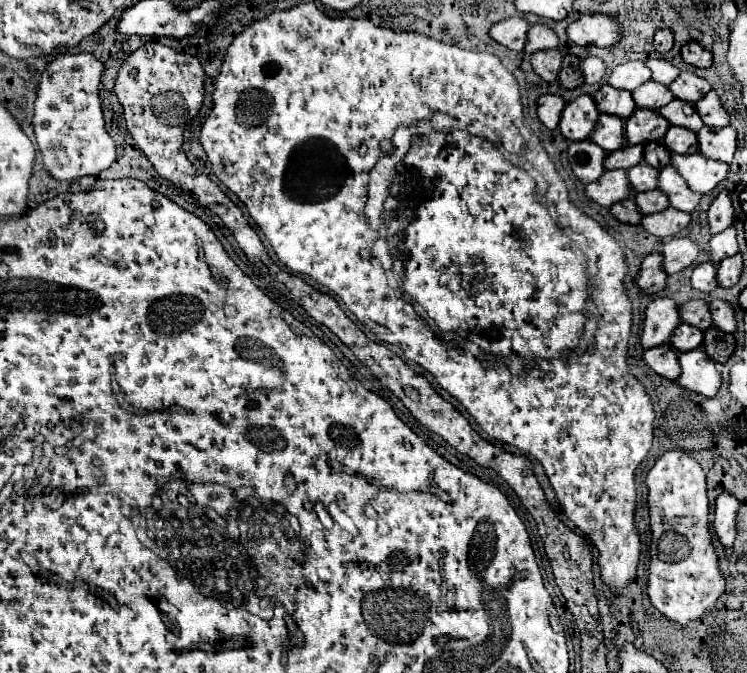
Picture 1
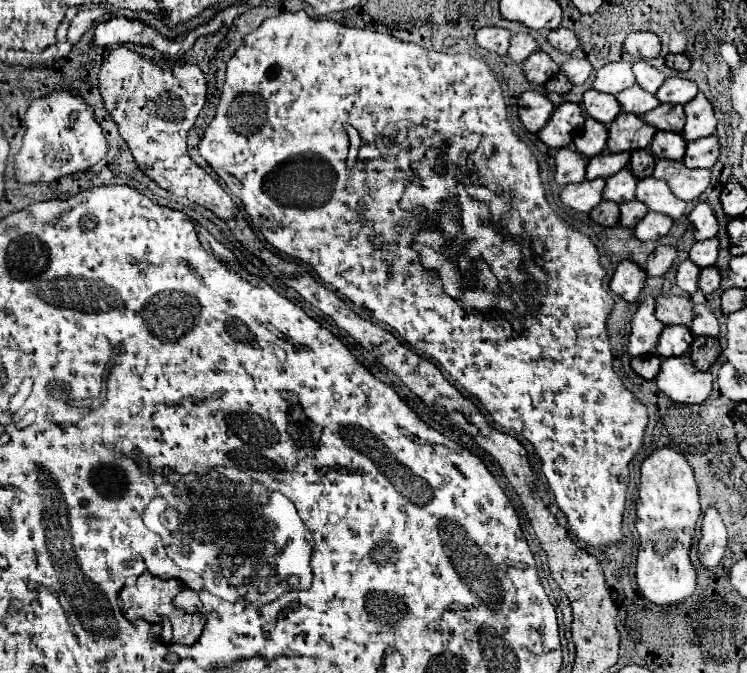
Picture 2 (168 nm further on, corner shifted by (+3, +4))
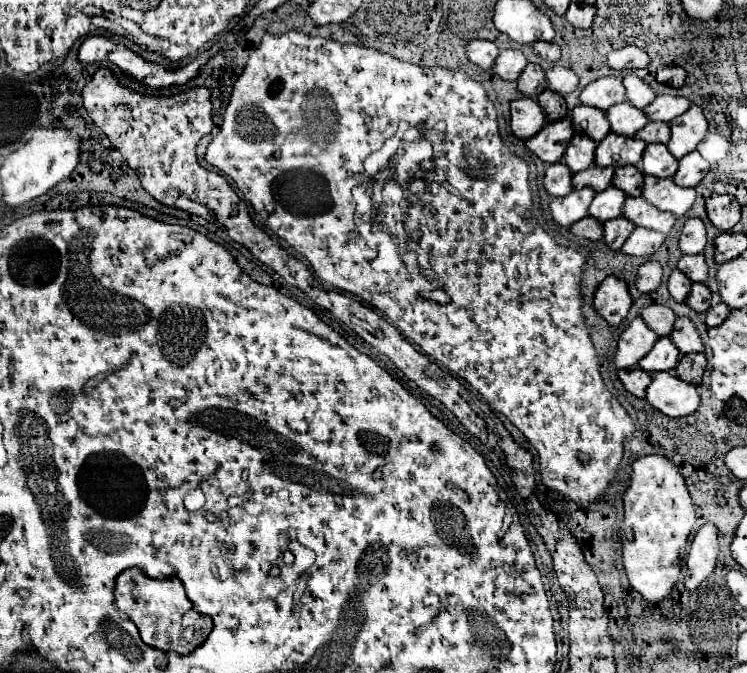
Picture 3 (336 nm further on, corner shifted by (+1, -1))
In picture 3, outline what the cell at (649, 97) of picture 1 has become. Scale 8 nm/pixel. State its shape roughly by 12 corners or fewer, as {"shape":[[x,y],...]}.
{"shape":[[614,105],[606,113],[610,131],[626,137],[648,123],[644,109]]}

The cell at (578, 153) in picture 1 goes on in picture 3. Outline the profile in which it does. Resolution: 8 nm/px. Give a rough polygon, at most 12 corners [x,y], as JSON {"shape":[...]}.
{"shape":[[552,163],[544,175],[544,189],[564,197],[572,189],[572,171]]}

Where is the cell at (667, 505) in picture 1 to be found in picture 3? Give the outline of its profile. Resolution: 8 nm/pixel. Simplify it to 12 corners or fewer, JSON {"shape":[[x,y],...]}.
{"shape":[[662,455],[632,463],[622,553],[630,585],[664,601],[696,511]]}

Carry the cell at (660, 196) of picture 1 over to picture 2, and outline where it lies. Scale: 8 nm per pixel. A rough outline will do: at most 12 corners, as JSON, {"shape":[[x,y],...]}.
{"shape":[[638,200],[620,204],[620,224],[634,228],[646,214]]}

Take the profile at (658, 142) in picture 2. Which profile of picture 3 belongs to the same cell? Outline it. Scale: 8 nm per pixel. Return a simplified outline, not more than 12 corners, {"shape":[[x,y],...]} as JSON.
{"shape":[[646,145],[642,171],[674,177],[678,159],[666,145]]}

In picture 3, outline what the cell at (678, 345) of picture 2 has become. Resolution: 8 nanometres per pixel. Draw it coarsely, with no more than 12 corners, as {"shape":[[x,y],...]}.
{"shape":[[660,337],[640,361],[648,373],[672,371],[680,351]]}

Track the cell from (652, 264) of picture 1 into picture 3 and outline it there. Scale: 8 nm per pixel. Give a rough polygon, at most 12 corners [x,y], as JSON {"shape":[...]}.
{"shape":[[606,277],[594,307],[610,325],[626,319],[632,297],[628,283]]}

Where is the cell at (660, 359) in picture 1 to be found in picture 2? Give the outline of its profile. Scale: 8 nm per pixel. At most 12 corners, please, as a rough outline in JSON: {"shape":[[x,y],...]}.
{"shape":[[656,354],[634,358],[632,370],[644,378],[654,380],[660,368]]}

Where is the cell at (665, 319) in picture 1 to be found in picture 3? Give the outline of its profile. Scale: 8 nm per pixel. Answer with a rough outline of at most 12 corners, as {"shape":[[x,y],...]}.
{"shape":[[638,315],[618,339],[616,367],[650,353],[658,335]]}

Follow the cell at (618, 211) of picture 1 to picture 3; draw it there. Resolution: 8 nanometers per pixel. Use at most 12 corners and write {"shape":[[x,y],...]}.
{"shape":[[584,217],[570,227],[574,235],[602,239],[602,223]]}

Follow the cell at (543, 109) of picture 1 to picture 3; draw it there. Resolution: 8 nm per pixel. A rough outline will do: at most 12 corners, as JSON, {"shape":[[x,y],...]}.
{"shape":[[536,99],[510,103],[512,131],[520,139],[534,137],[546,125]]}

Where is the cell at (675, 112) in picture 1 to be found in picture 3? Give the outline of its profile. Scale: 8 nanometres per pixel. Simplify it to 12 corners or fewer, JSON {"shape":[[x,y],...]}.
{"shape":[[650,121],[636,139],[646,143],[668,143],[668,123]]}

